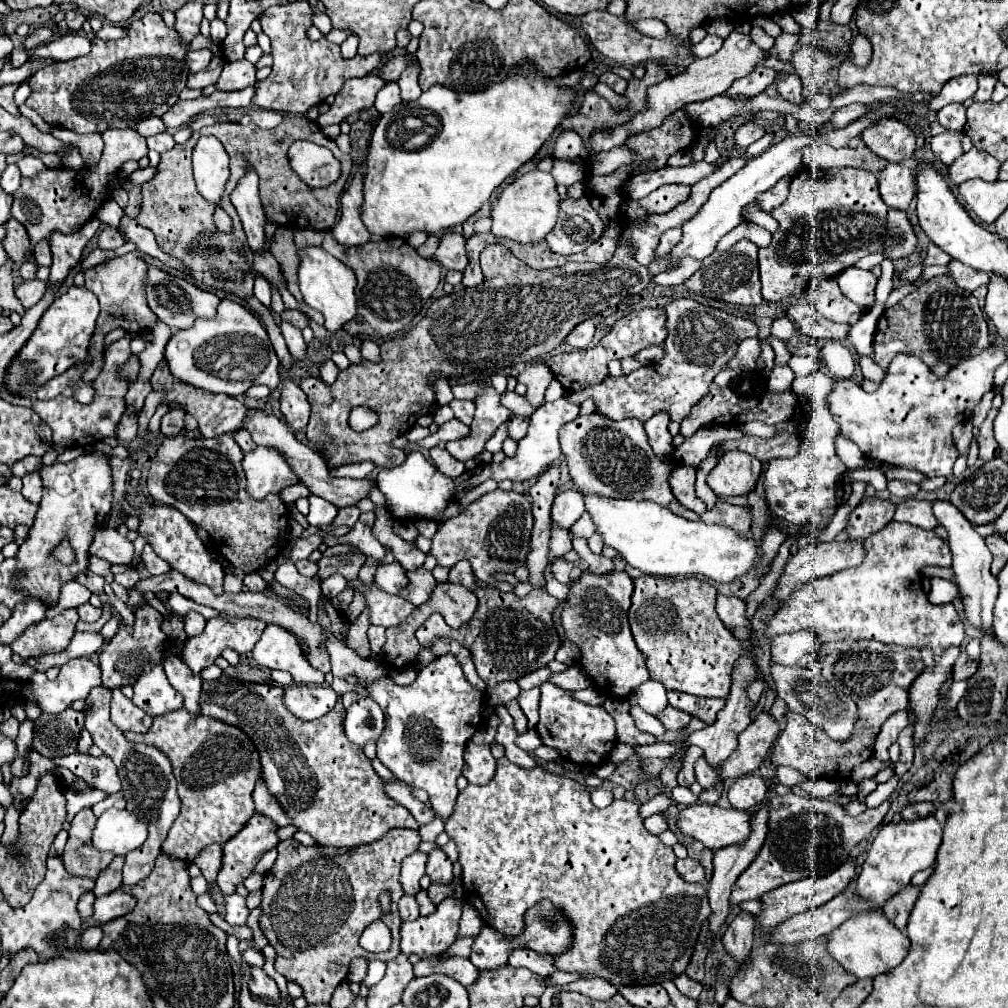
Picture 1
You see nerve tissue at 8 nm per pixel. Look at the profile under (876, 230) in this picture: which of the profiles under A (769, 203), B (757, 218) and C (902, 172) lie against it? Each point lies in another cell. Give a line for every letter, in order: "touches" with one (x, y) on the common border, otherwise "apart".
A: touches (786, 196)
B: touches (776, 221)
C: touches (883, 199)

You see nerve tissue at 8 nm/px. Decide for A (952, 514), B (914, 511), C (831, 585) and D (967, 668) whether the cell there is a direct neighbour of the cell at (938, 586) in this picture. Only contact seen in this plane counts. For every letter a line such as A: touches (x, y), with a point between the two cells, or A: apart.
A: touches (955, 586)
B: apart
C: touches (935, 603)
D: apart

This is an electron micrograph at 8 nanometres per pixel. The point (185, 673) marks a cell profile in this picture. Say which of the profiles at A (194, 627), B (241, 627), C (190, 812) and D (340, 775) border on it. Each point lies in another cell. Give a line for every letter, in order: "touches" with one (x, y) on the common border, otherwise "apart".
A: apart
B: touches (189, 666)
C: touches (190, 711)
D: touches (199, 696)

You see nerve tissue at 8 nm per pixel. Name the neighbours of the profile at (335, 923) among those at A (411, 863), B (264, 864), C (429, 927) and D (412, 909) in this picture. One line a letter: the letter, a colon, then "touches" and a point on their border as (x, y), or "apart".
A: touches (399, 871)
B: touches (275, 861)
C: touches (399, 936)
D: touches (397, 908)

